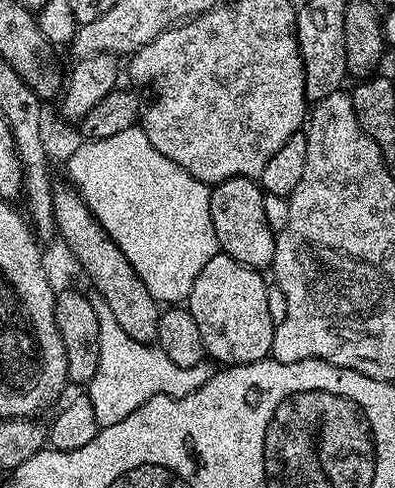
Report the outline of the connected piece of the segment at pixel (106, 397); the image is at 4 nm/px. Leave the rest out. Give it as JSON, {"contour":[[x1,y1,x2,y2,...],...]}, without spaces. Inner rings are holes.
{"contour":[[94,295,90,297,92,307,96,307,96,319,100,319,100,365,96,375,92,375,88,386,88,396,96,410,96,423,99,427,112,427,120,419,128,419,136,407,148,403,156,395,163,393,169,397,183,397,208,383,216,372,209,360,196,363,196,367,180,367,172,363,164,351,153,344,145,345,132,335,127,335,116,323,112,310,104,299]]}

